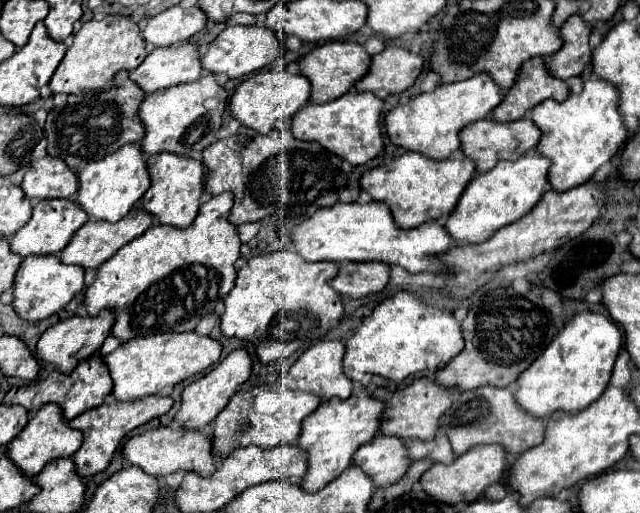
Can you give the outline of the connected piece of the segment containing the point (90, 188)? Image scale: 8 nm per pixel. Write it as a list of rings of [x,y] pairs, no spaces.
[[[126,144],[114,154],[86,164],[78,170],[78,194],[76,204],[92,218],[118,222],[128,214],[128,210],[140,200],[148,190],[148,172],[144,172],[144,154],[138,150],[138,144]]]

